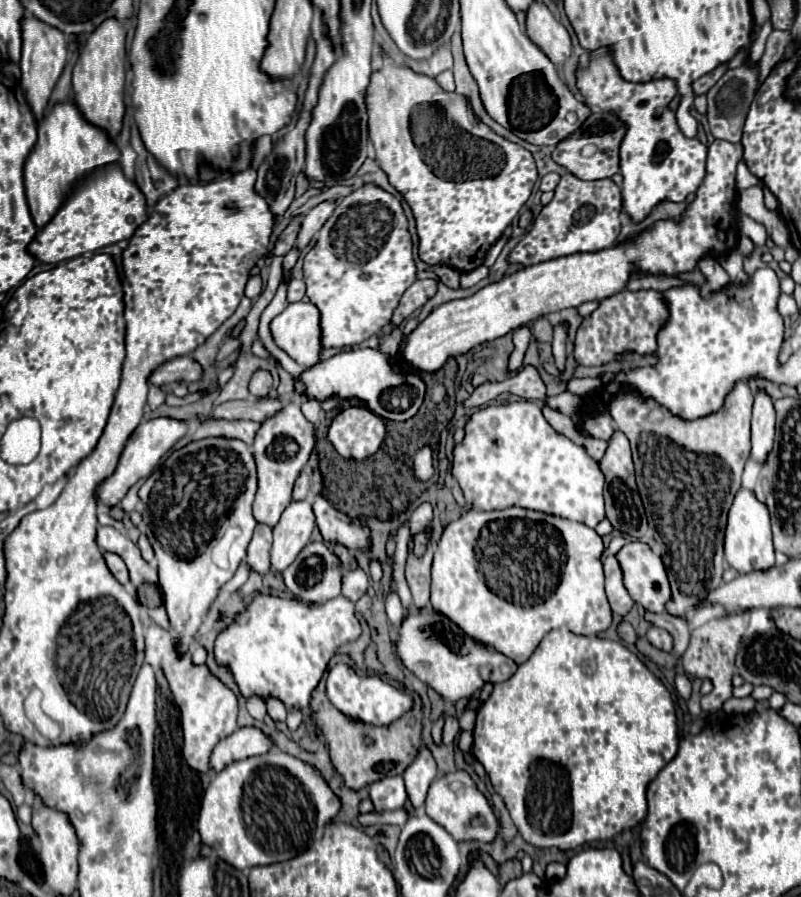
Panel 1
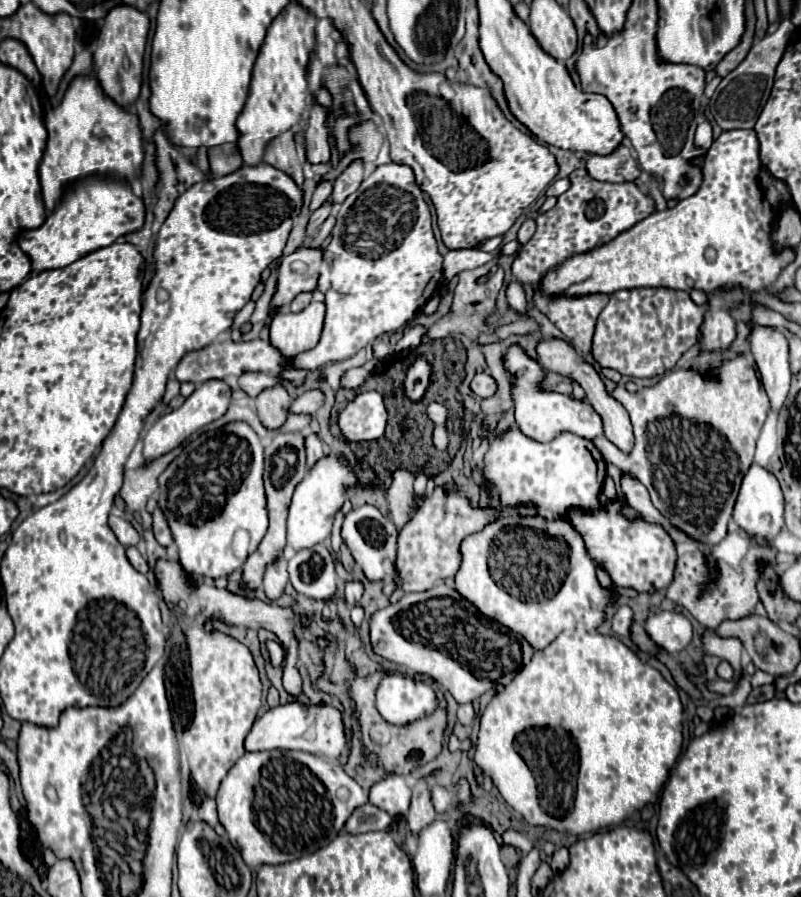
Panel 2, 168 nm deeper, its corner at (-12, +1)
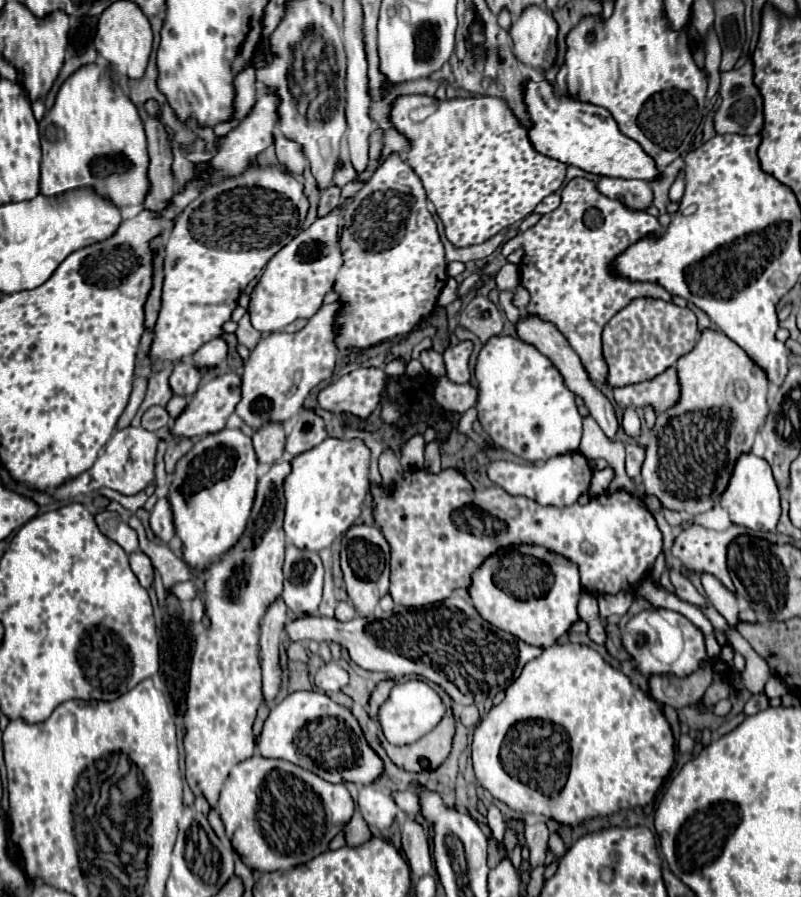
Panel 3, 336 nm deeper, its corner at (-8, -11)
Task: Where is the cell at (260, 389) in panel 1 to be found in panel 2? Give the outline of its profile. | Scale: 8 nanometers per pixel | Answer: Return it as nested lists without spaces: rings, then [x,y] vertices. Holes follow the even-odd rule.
[[[275,384],[269,390],[263,390],[257,398],[257,412],[259,412],[259,420],[267,430],[277,430],[285,424],[287,416],[289,416],[289,406],[291,406],[291,398],[287,394],[287,390],[281,384]]]

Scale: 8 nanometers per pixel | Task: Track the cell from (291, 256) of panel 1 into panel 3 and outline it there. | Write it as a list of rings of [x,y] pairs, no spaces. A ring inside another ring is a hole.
[[[331,184],[331,186],[321,194],[319,210],[317,210],[317,216],[319,216],[319,218],[323,218],[325,214],[331,214],[331,212],[339,206],[339,202],[341,202],[339,194],[341,194],[341,190],[339,190],[337,186],[333,186],[333,184]]]

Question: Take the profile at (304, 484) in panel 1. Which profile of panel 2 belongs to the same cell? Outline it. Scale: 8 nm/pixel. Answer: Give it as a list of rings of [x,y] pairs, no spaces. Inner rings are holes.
[[[311,432],[305,436],[305,452],[307,452],[307,466],[313,466],[313,462],[317,462],[317,458],[321,458],[323,442],[317,434]]]

